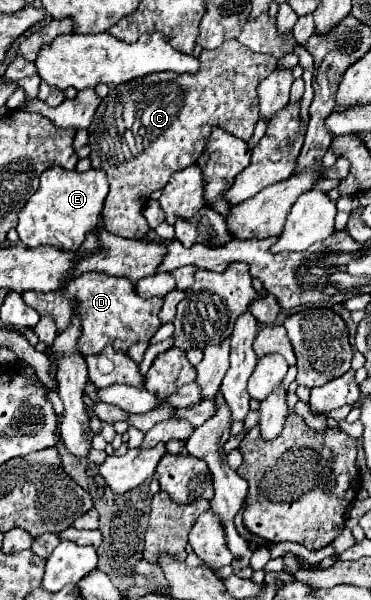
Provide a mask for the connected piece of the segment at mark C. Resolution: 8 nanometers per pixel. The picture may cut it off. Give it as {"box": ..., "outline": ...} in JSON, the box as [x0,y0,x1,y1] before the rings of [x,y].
{"box":[89,40,277,238],"outline":[[[227,40],[217,50],[203,50],[199,56],[199,70],[193,74],[177,72],[153,72],[149,76],[113,86],[109,94],[99,104],[93,124],[89,126],[89,146],[93,168],[107,172],[111,190],[103,206],[105,228],[111,234],[123,238],[145,236],[149,232],[147,220],[143,218],[143,206],[149,200],[149,194],[165,188],[169,176],[197,162],[208,141],[210,133],[201,132],[201,124],[217,124],[229,134],[249,140],[253,136],[255,124],[259,120],[259,102],[257,102],[257,84],[267,78],[277,68],[277,60],[269,54],[255,54],[241,46],[237,40]]]}

